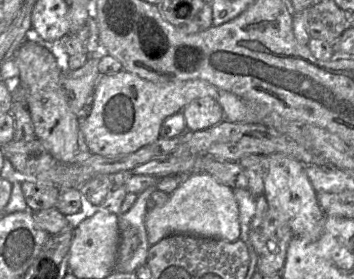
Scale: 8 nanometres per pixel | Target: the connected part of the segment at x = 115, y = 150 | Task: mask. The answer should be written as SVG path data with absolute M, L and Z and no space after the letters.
M120 71L111 75L101 75L93 90L92 106L88 115L80 119L80 135L82 146L92 154L103 157L115 157L138 151L144 146L152 144L160 138L163 122L175 113L182 112L185 106L193 100L210 97L216 100L223 110L223 121L232 123L257 123L255 112L249 105L236 95L222 90L204 80L176 81L156 83L145 80L127 71Z

